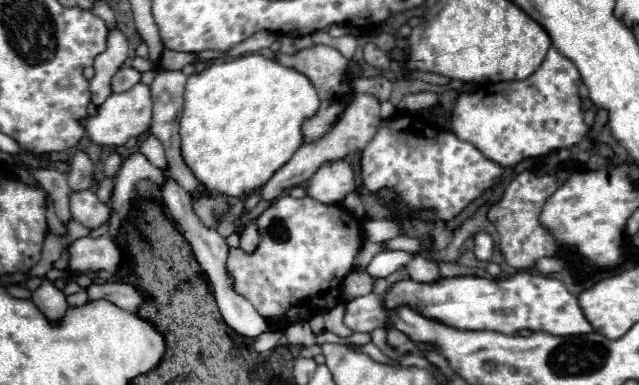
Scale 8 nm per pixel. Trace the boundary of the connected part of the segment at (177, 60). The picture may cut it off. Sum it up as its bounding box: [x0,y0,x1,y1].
[162,49,198,69]

